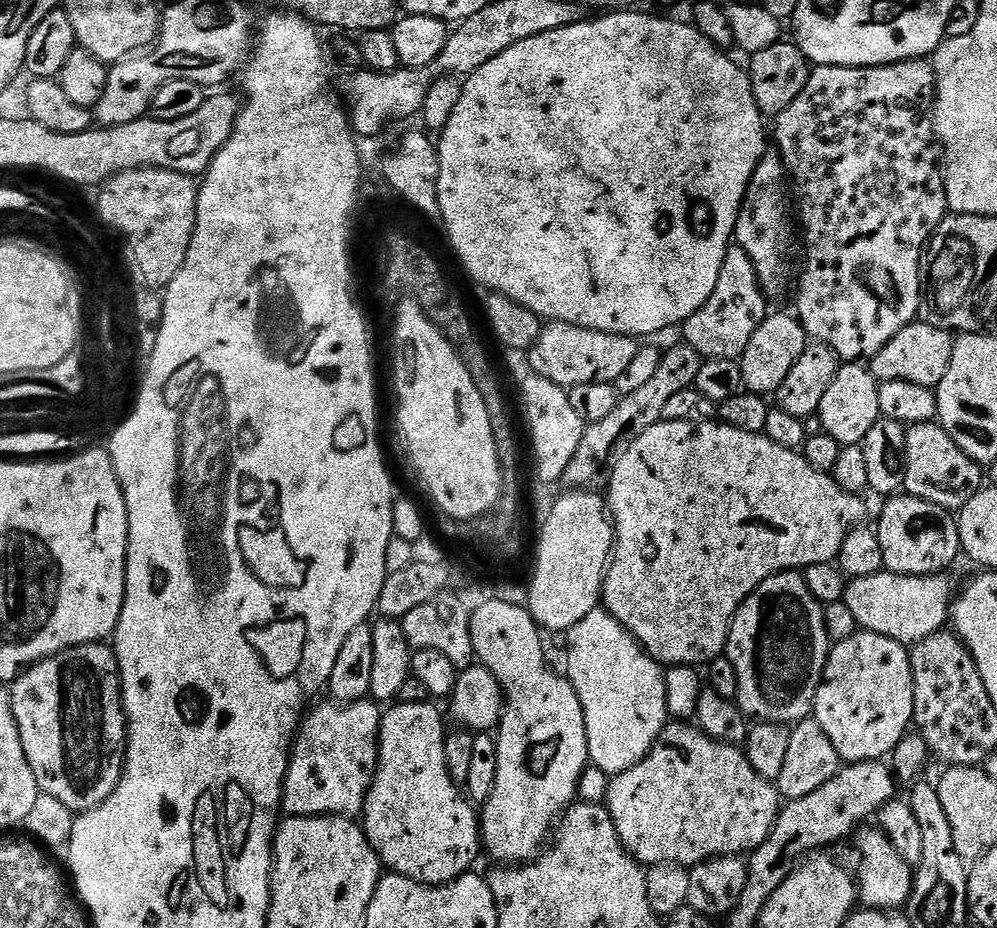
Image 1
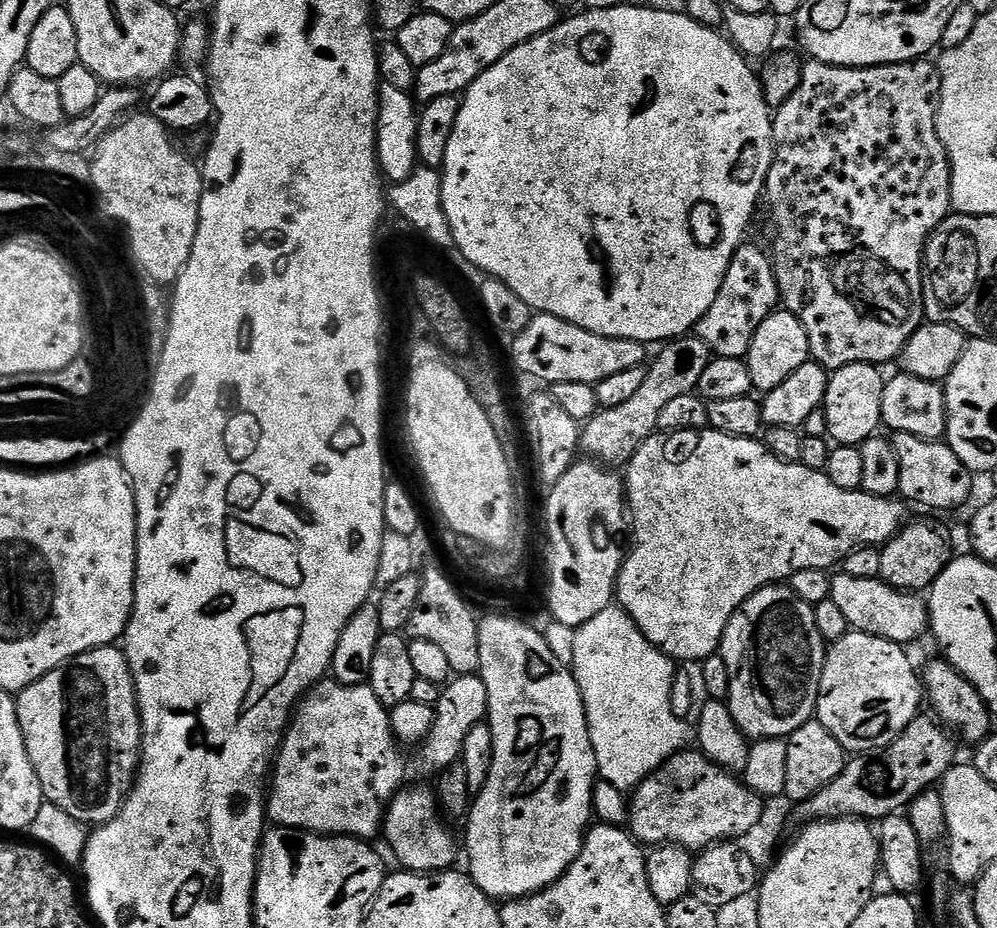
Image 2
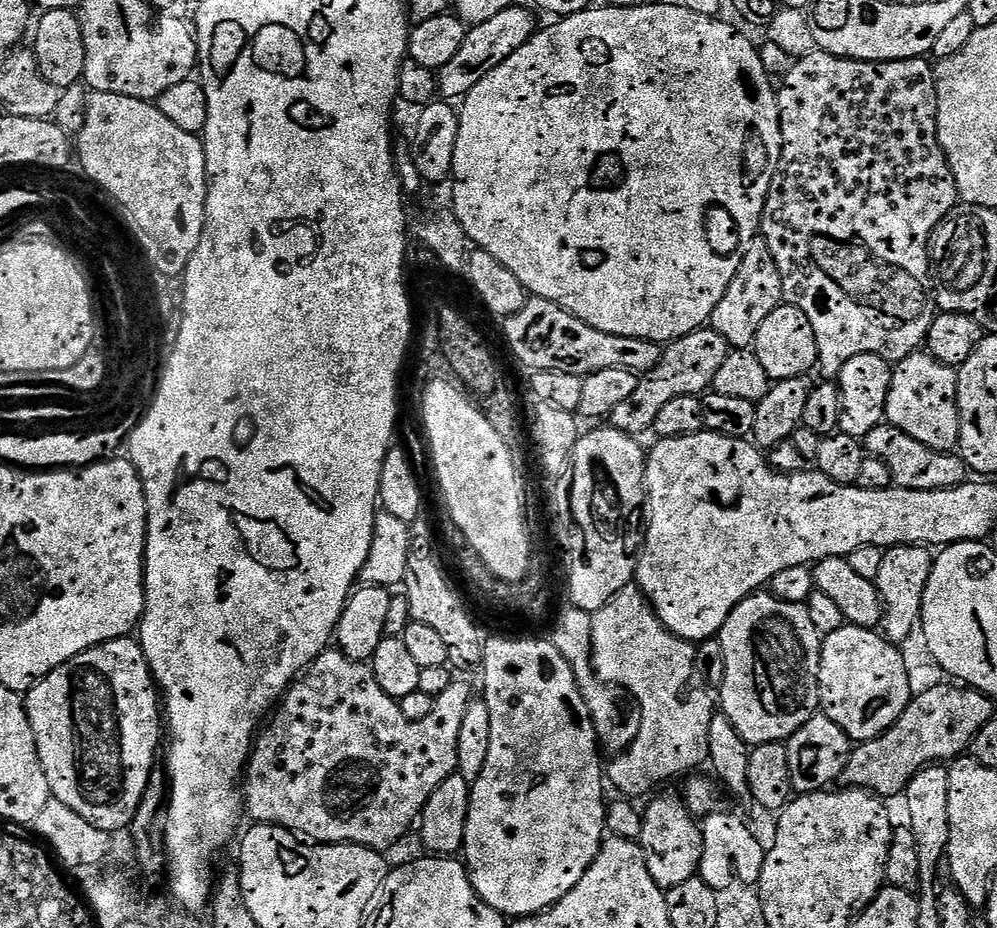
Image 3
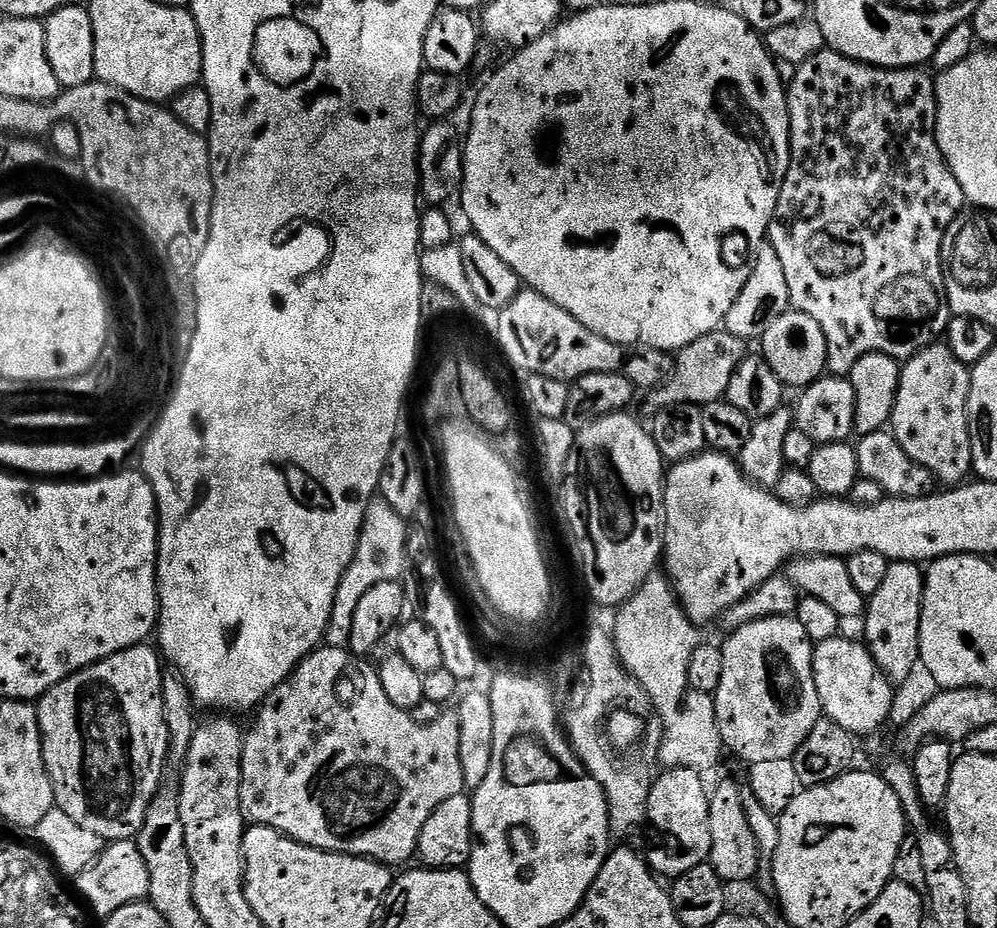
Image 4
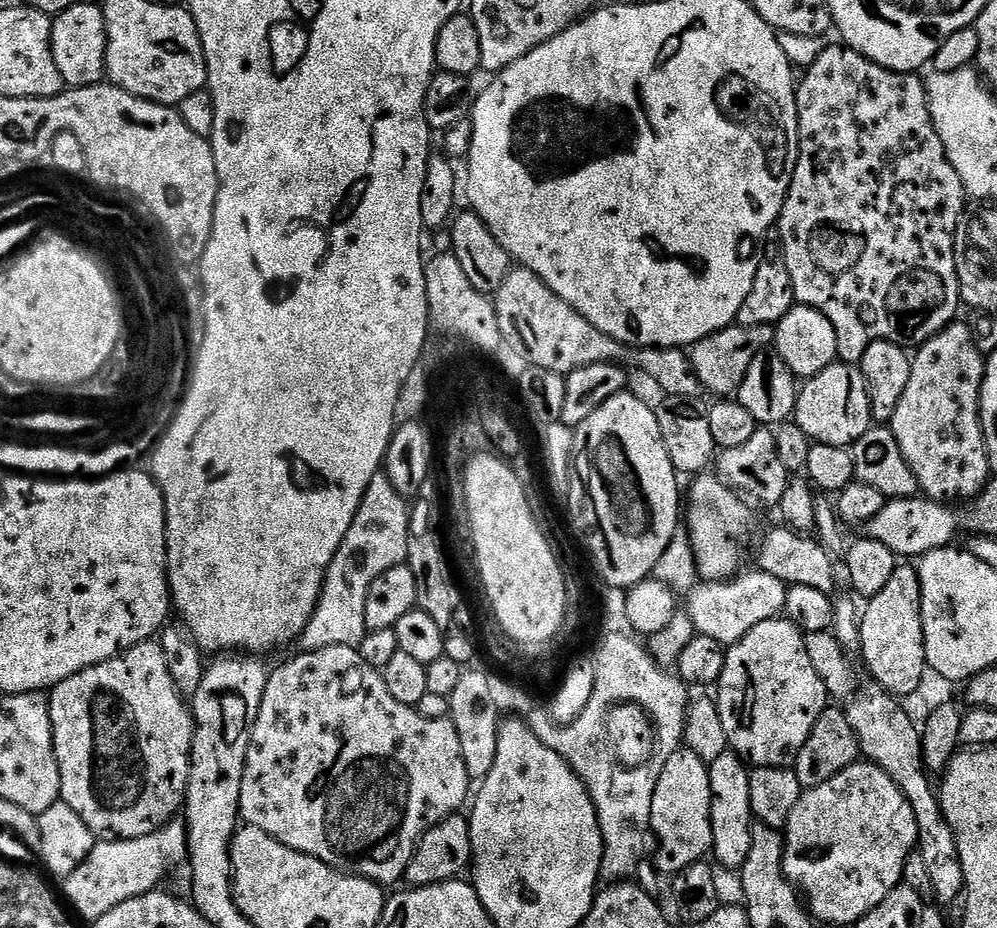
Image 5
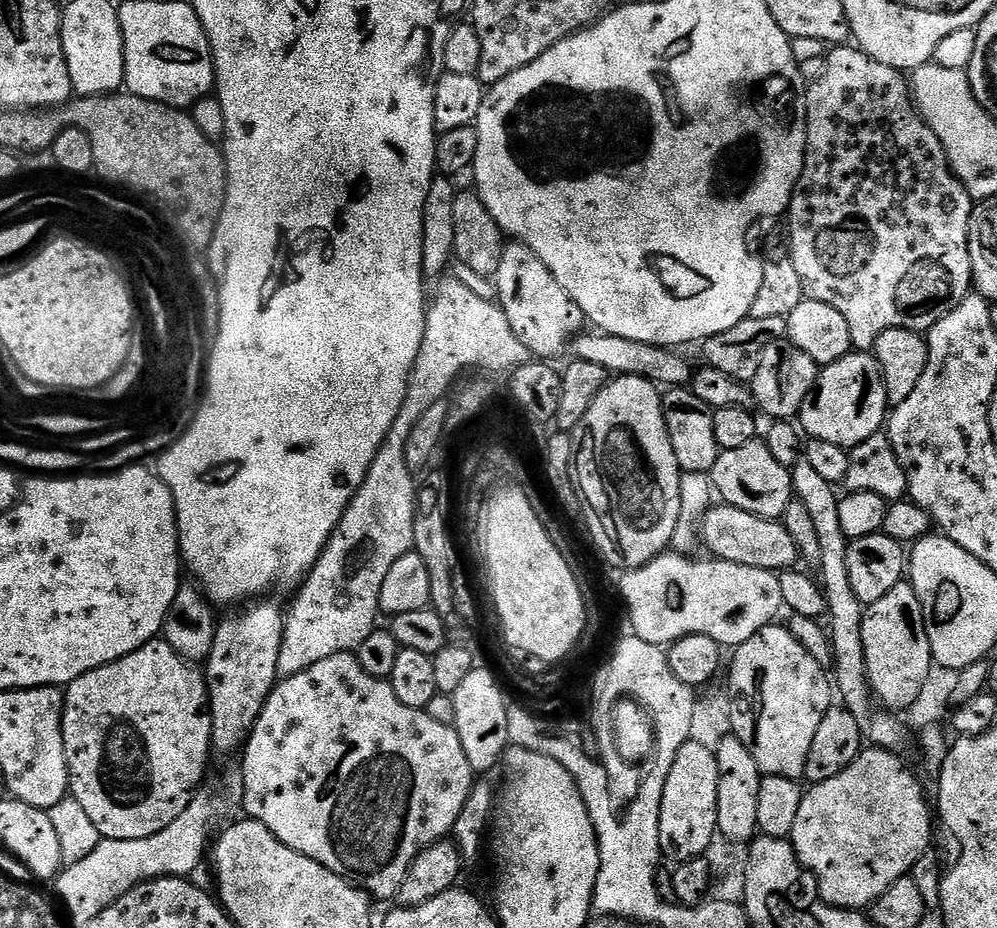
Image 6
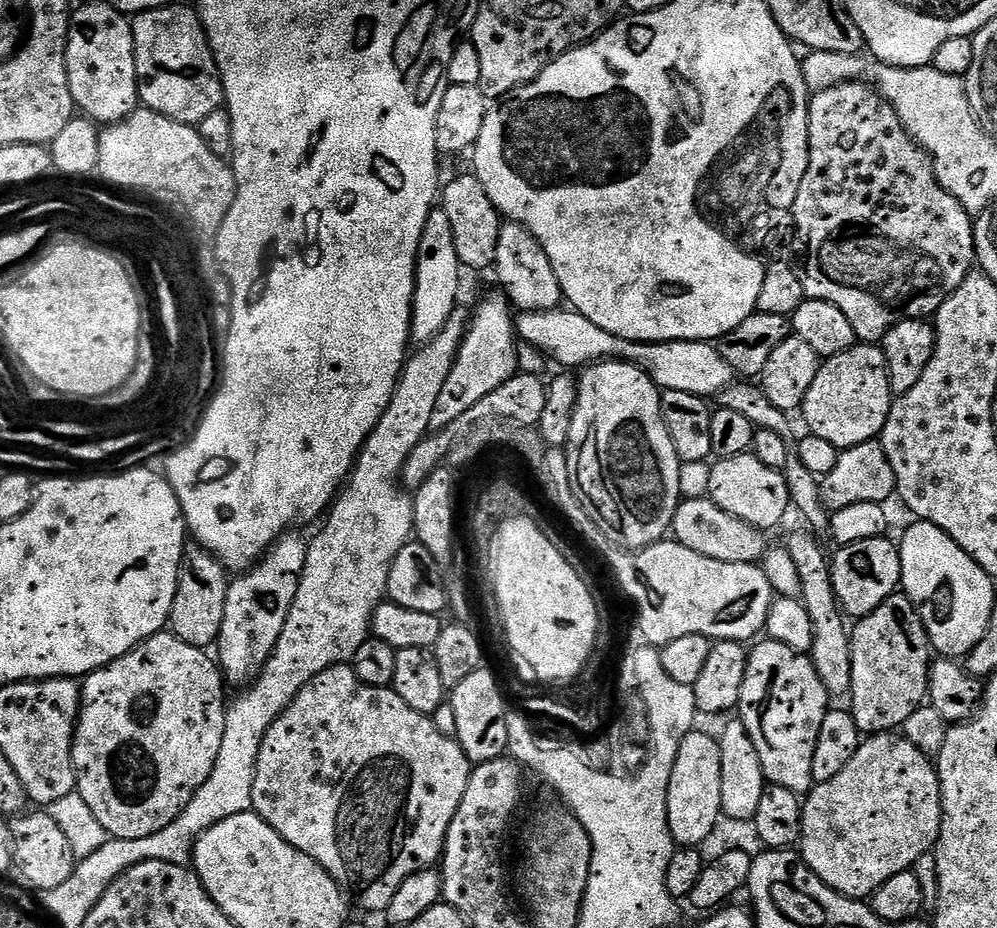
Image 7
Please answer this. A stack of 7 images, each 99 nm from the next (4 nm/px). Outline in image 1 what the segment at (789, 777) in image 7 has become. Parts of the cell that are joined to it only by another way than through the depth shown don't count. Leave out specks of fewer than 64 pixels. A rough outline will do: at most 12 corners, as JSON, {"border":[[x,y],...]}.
{"border":[[803,575],[761,582],[726,655],[756,722],[809,719],[829,651]]}

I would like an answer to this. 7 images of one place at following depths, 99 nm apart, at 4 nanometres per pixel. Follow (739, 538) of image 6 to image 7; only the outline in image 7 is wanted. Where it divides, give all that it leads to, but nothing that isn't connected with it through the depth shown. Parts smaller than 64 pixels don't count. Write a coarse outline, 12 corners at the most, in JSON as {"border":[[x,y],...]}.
{"border":[[710,498],[681,499],[677,544],[714,562],[759,565],[765,533]]}

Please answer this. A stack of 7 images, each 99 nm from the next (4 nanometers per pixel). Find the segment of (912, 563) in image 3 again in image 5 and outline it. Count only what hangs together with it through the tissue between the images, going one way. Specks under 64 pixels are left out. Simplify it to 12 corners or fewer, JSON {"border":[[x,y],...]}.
{"border":[[911,563],[867,601],[860,650],[897,698],[926,667],[920,574]]}

